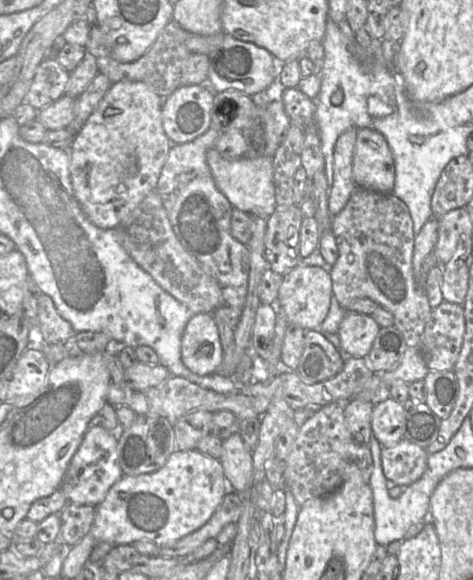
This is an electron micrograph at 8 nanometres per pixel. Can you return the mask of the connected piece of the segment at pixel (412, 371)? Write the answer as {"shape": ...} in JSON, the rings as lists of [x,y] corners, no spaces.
{"shape":[[[408,347],[397,368],[391,371],[375,373],[380,383],[391,387],[397,380],[411,384],[414,381],[423,380],[430,372],[422,357],[419,348]]]}

